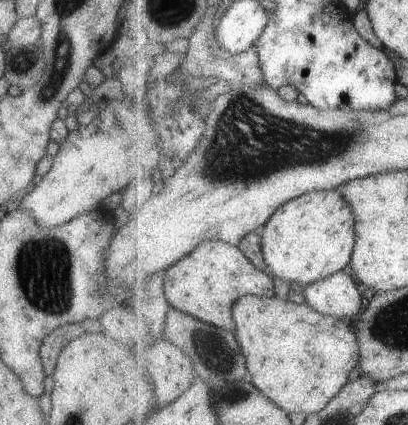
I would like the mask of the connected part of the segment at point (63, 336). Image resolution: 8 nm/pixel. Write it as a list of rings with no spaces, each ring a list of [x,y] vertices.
[[[71,323],[69,326],[55,328],[46,338],[41,340],[39,348],[39,360],[41,360],[45,376],[52,375],[54,372],[57,356],[60,354],[61,347],[65,347],[70,336],[83,334],[80,324]]]

